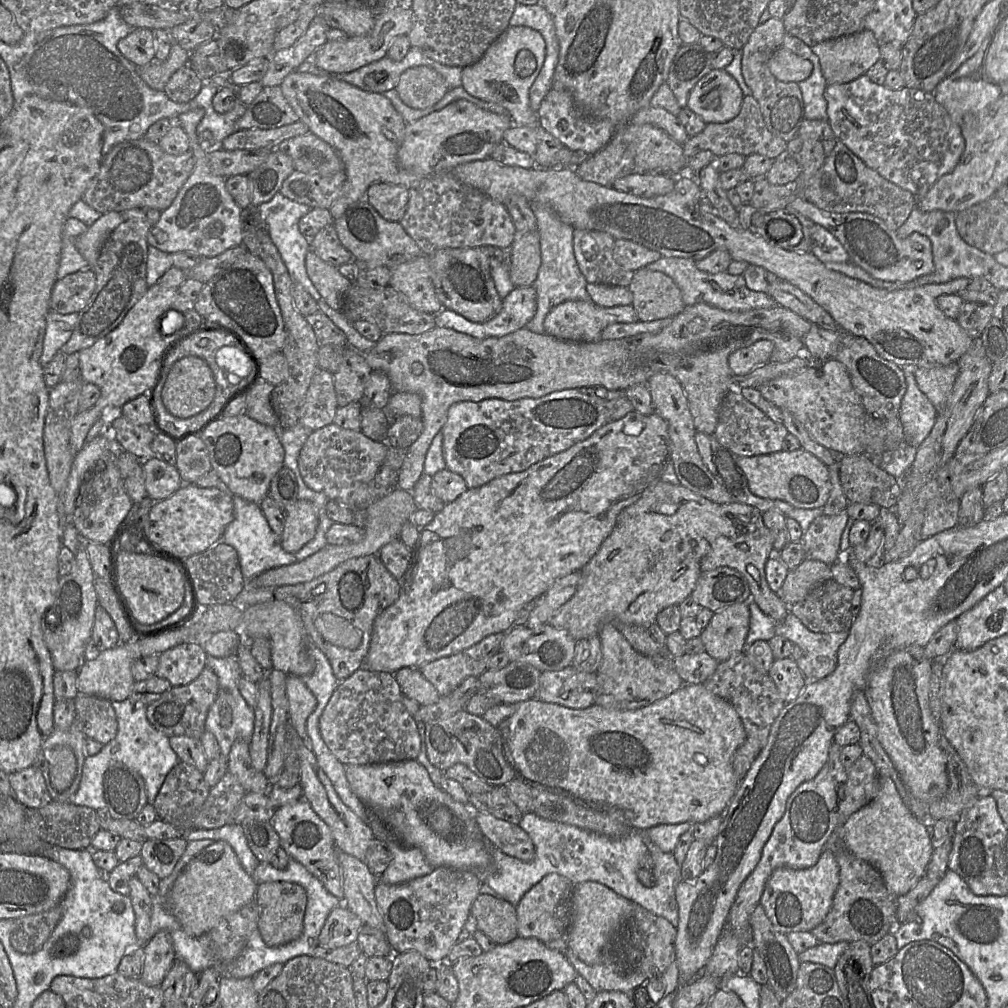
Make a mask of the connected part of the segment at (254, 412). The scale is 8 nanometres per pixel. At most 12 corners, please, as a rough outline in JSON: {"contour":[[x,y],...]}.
{"contour":[[261,379],[246,395],[245,413],[278,428],[274,387]]}

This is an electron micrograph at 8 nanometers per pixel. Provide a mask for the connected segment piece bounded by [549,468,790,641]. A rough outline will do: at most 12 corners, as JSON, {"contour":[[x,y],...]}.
{"contour":[[661,478],[620,512],[549,624],[648,629],[702,573],[742,573],[775,622],[759,509]]}

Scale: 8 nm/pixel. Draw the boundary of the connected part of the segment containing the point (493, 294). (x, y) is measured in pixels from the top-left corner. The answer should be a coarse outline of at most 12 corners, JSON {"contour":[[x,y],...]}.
{"contour":[[487,247],[429,255],[443,308],[475,323],[502,306]]}

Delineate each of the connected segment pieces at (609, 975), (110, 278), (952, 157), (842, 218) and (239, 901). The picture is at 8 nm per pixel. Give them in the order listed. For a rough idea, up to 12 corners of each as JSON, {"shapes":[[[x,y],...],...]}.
{"shapes":[[[641,906],[589,965],[597,992],[632,995],[676,959],[677,929]],[[145,220],[110,233],[95,290],[59,352],[91,347],[144,296]],[[825,89],[836,139],[924,195],[964,151],[933,92]],[[797,195],[786,209],[830,231],[874,278],[934,269],[931,242],[878,217],[830,212]],[[225,841],[184,868],[167,910],[192,937],[255,901]]]}

